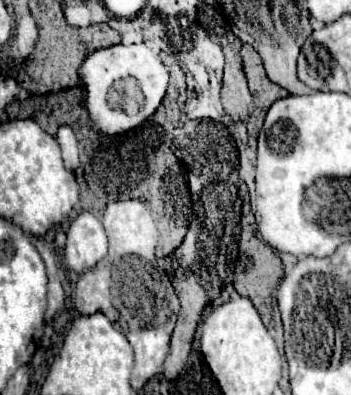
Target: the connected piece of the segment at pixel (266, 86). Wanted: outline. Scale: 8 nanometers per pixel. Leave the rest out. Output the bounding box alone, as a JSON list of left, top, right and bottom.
[241,45,289,135]

